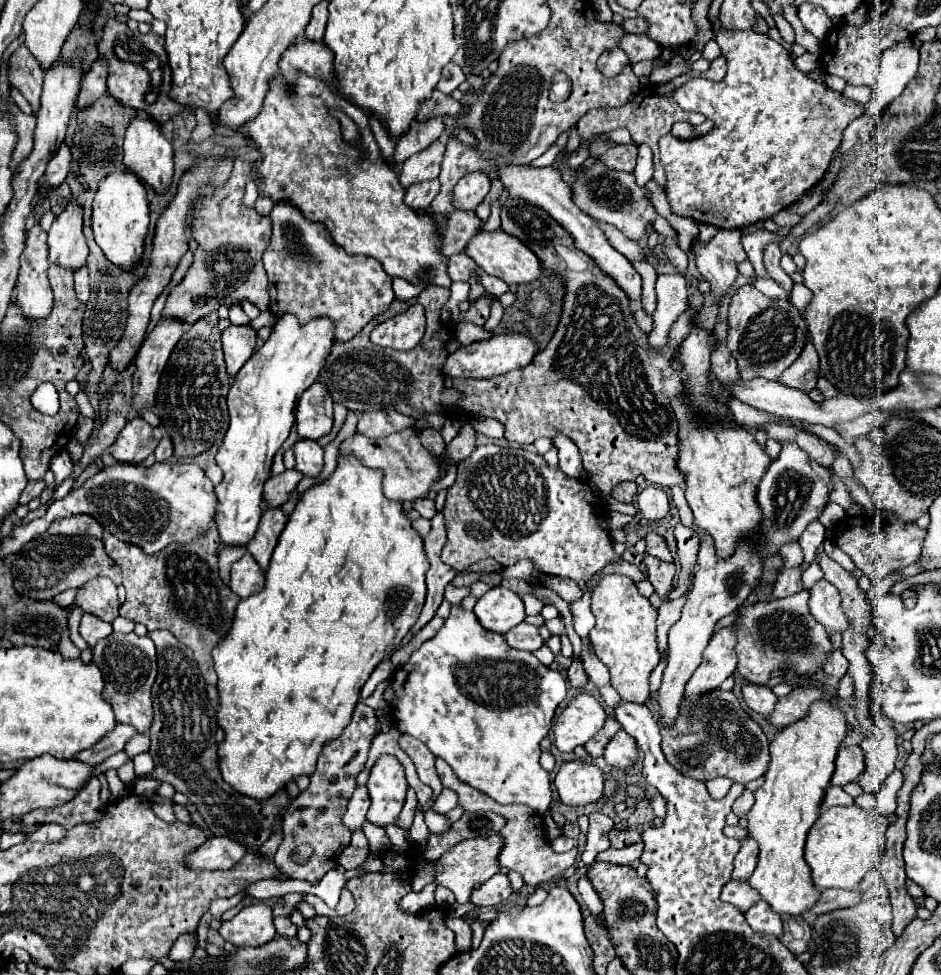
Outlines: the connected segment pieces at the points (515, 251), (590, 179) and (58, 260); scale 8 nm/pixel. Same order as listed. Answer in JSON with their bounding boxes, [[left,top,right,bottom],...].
[[466,229,542,285],[572,163,658,239],[48,199,88,271]]

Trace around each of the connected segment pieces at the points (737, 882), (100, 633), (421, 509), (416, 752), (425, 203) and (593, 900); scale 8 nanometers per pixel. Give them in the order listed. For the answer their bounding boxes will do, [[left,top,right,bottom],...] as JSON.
[[720,879,760,913],[80,615,112,647],[414,497,436,519],[400,735,442,797],[406,179,440,209],[578,879,603,917]]

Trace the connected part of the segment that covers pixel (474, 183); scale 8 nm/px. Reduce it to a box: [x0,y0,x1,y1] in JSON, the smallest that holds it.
[456,171,490,211]

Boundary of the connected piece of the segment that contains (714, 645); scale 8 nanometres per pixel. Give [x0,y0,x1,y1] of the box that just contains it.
[686,625,736,701]

